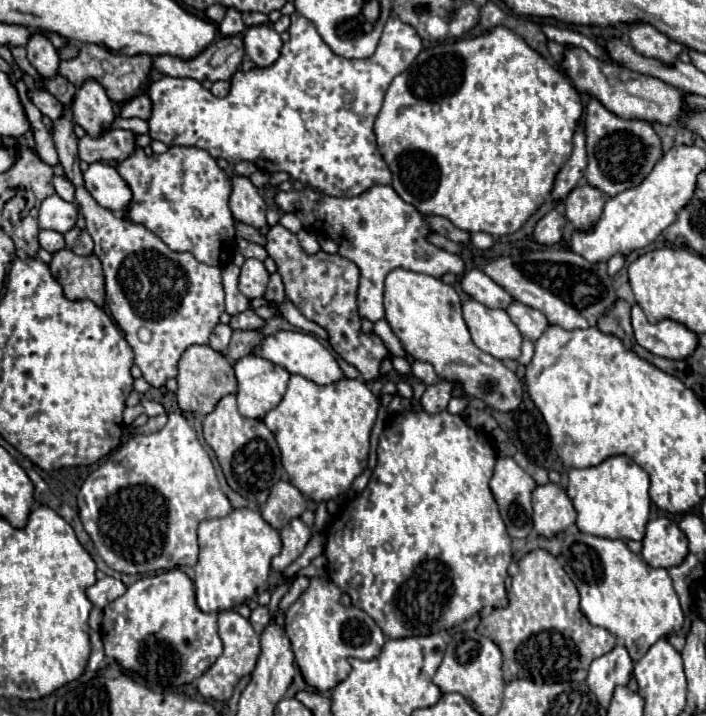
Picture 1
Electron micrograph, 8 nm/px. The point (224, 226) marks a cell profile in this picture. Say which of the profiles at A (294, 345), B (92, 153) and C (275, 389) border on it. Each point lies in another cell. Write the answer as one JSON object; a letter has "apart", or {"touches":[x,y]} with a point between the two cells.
{"A":"apart","B":{"touches":[127,158]},"C":"apart"}

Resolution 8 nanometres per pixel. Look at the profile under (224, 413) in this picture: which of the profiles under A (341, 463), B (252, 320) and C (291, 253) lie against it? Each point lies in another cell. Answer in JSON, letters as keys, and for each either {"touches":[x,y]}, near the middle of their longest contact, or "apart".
{"A":{"touches":[277,447]},"B":"apart","C":"apart"}

